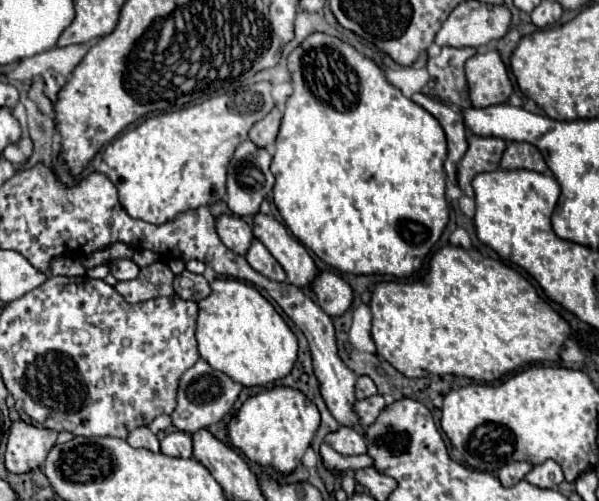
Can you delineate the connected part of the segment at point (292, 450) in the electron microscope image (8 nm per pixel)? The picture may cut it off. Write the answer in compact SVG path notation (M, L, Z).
M273 386L271 390L255 394L243 402L229 422L229 440L249 460L287 474L301 462L317 428L319 410L303 392L287 386Z

